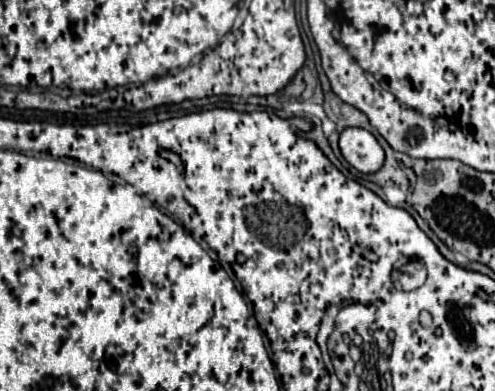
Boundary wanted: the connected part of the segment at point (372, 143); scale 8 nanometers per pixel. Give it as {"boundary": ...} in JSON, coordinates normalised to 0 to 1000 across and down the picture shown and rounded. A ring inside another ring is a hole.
{"boundary":[[[703,325],[687,340],[687,386],[727,442],[756,442],[776,417],[776,381],[760,350],[727,325]]]}

